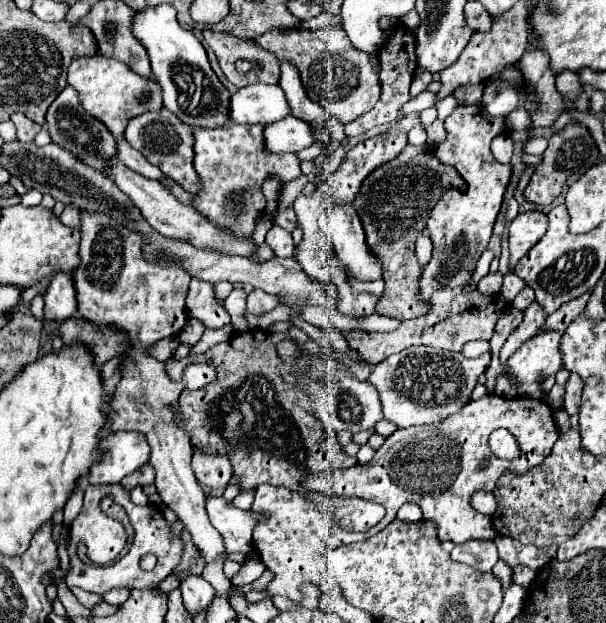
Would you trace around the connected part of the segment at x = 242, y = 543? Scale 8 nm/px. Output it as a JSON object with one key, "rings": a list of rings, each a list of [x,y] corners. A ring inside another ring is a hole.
{"rings":[[[210,495],[206,497],[206,511],[210,523],[224,537],[226,551],[222,559],[226,559],[226,555],[232,551],[240,551],[246,555],[252,549],[252,531],[256,521],[262,517],[258,517],[252,511],[242,511],[234,507],[224,497],[210,497]]]}

